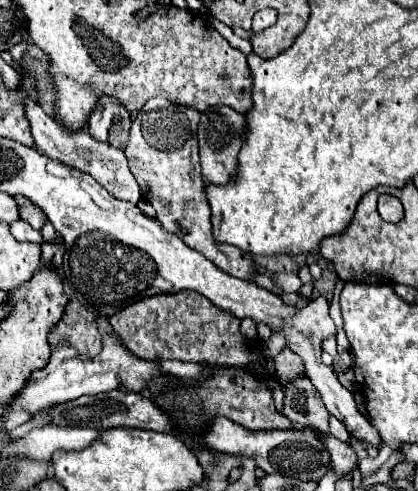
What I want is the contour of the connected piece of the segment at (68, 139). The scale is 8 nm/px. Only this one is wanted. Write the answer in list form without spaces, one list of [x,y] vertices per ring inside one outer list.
[[[26,101],[26,117],[30,121],[30,129],[32,129],[32,135],[36,141],[36,149],[40,153],[44,153],[50,159],[58,159],[70,167],[76,167],[82,173],[92,175],[116,199],[130,201],[134,205],[140,201],[140,187],[128,169],[128,161],[126,161],[126,155],[122,149],[112,147],[110,143],[102,143],[102,141],[94,139],[92,135],[88,135],[86,131],[74,133],[74,135],[68,133],[60,123],[50,119],[36,101]]]

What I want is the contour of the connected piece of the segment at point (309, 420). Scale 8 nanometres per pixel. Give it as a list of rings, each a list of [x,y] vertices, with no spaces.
[[[306,373],[292,379],[288,385],[284,385],[284,407],[282,413],[294,421],[296,425],[312,425],[320,433],[328,431],[328,409],[324,409],[324,403],[320,401],[320,393],[316,393],[316,387],[308,381]]]

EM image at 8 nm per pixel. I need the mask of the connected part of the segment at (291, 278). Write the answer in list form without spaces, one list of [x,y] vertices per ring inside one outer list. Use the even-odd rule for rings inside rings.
[[[272,273],[270,277],[284,293],[298,293],[298,289],[302,287],[302,281],[298,279],[296,273]]]

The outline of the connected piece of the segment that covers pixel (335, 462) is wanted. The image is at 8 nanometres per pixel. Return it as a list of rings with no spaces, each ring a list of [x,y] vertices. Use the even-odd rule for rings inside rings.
[[[332,435],[322,437],[322,441],[324,441],[326,449],[330,451],[334,473],[346,475],[346,473],[352,473],[358,467],[358,455],[348,443],[344,443],[344,441],[340,441],[340,439],[332,437]]]

